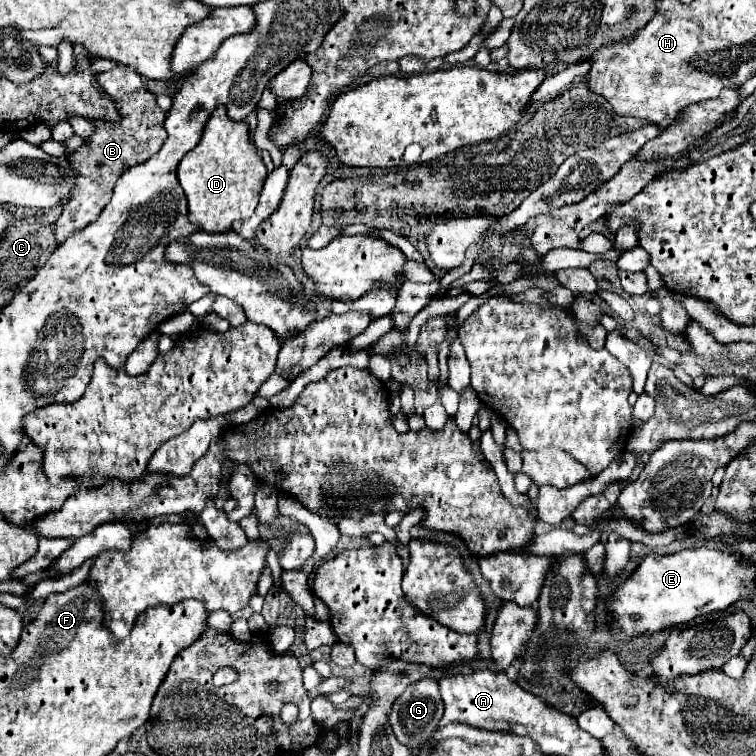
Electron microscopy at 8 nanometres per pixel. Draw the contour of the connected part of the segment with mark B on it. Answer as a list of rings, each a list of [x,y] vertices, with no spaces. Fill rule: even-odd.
[[[116,65],[110,71],[104,71],[98,75],[98,87],[112,99],[116,111],[120,113],[120,121],[106,121],[106,119],[96,119],[94,121],[94,133],[86,137],[86,145],[78,147],[74,155],[68,157],[70,167],[78,173],[76,177],[76,187],[72,189],[72,197],[68,205],[64,207],[60,219],[56,221],[56,241],[62,243],[66,235],[74,233],[76,229],[86,227],[90,221],[98,219],[100,211],[112,197],[114,183],[118,177],[138,165],[150,159],[164,143],[166,131],[164,131],[164,111],[158,107],[156,97],[146,91],[142,77],[138,71],[126,67],[126,65]]]

